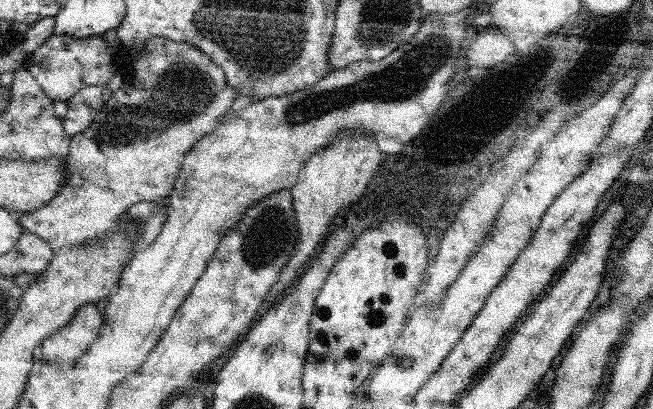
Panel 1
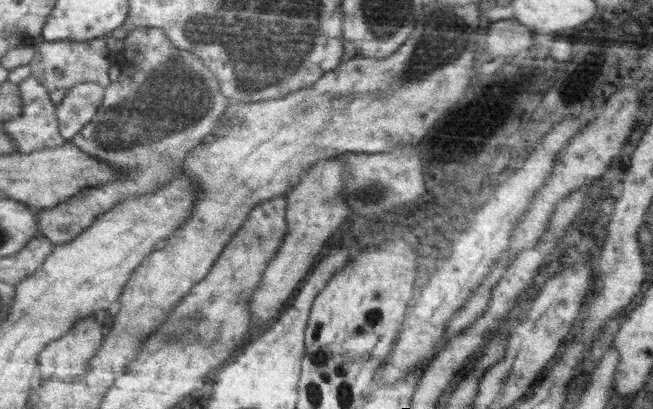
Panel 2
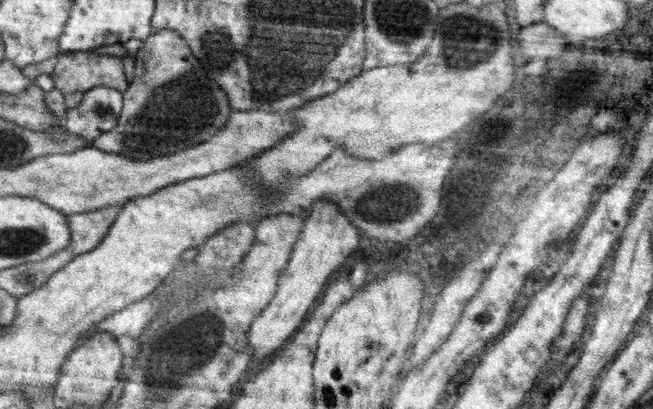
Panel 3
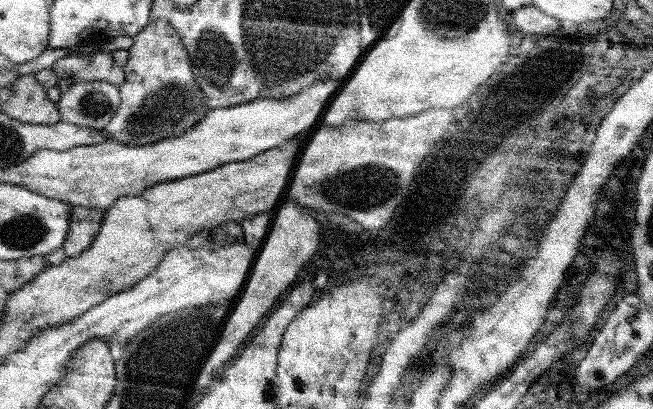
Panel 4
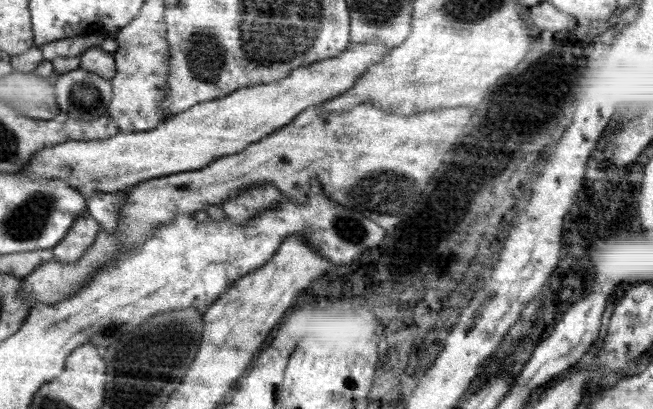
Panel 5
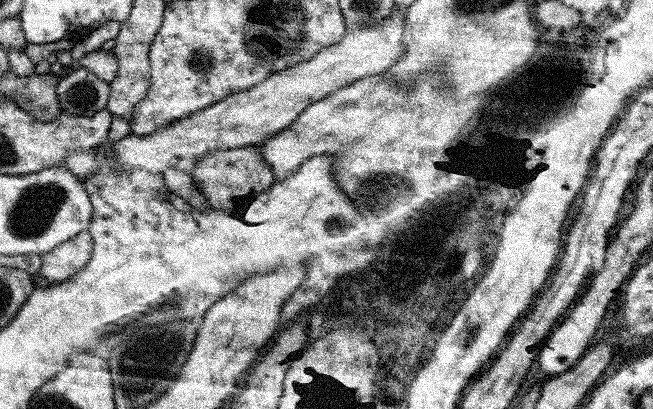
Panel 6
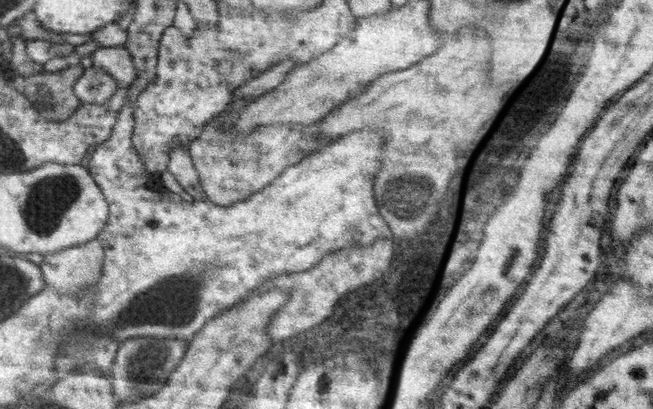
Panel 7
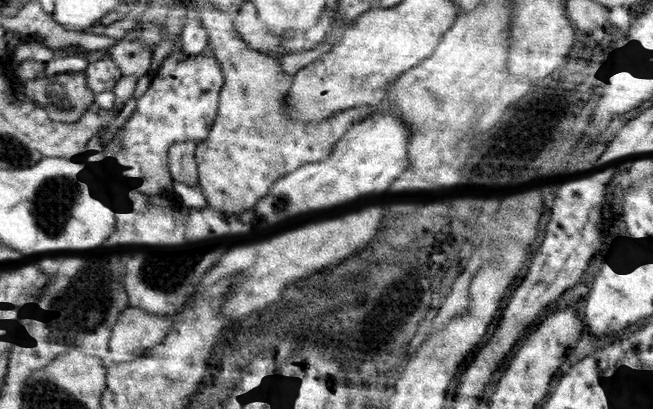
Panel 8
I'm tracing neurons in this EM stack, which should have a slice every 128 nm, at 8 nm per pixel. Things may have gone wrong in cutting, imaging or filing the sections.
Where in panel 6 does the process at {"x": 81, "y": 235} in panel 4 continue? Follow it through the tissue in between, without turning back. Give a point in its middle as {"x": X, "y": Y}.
{"x": 67, "y": 260}

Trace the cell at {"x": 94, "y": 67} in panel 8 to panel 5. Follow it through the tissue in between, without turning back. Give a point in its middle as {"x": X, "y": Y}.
{"x": 81, "y": 94}

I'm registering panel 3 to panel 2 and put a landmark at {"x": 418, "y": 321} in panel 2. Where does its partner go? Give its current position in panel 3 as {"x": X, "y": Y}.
{"x": 436, "y": 330}

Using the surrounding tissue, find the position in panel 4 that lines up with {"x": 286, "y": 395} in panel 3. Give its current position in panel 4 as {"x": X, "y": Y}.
{"x": 255, "y": 379}

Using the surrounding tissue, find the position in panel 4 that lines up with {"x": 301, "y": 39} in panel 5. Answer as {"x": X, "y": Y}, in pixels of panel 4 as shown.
{"x": 313, "y": 46}

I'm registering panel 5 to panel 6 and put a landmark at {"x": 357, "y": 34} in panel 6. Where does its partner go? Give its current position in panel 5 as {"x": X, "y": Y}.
{"x": 362, "y": 31}

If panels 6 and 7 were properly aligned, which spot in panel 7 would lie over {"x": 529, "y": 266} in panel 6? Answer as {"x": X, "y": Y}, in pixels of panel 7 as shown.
{"x": 516, "y": 265}

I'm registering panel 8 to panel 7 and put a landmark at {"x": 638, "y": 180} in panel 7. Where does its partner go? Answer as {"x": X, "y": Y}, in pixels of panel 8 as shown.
{"x": 646, "y": 167}

